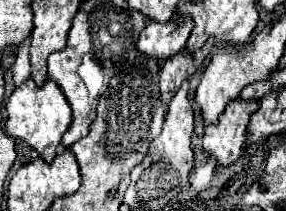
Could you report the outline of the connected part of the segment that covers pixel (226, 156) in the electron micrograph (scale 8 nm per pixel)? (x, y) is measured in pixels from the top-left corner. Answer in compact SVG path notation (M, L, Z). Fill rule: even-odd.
M232 100L216 126L206 126L204 150L220 166L232 166L240 154L246 140L246 124L250 114L258 108L258 100Z

